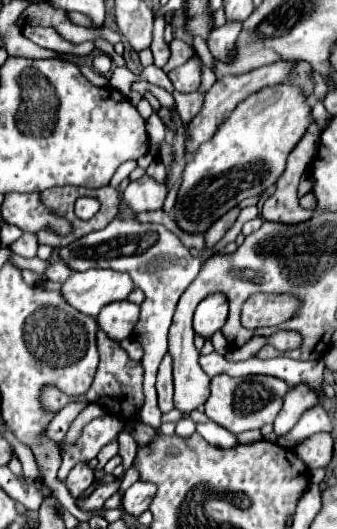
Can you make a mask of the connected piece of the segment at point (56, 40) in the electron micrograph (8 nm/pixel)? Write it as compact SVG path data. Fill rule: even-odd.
M25 26L23 36L29 38L31 42L35 42L35 44L47 48L47 50L53 50L57 54L63 54L63 56L87 56L89 52L93 52L93 42L73 44L73 42L65 40L55 28Z

